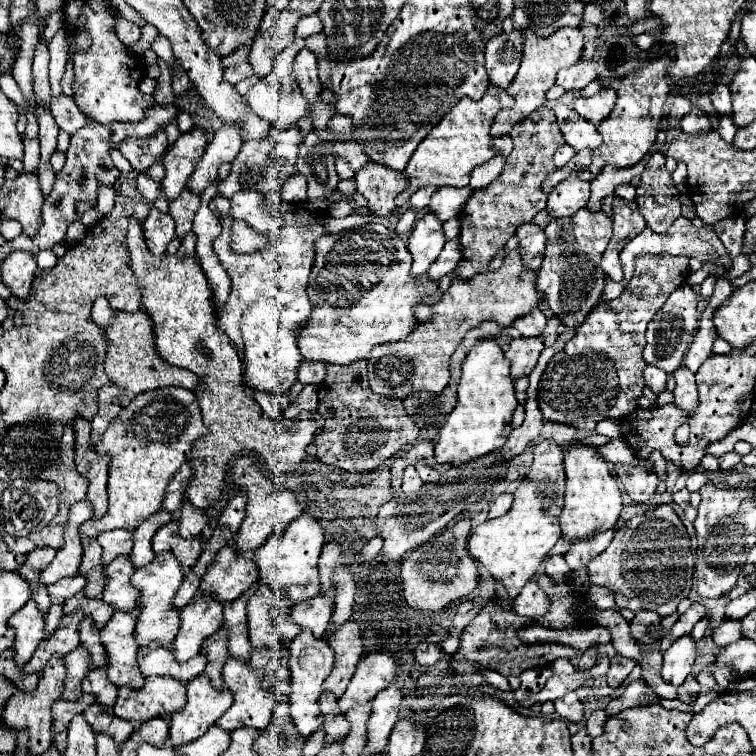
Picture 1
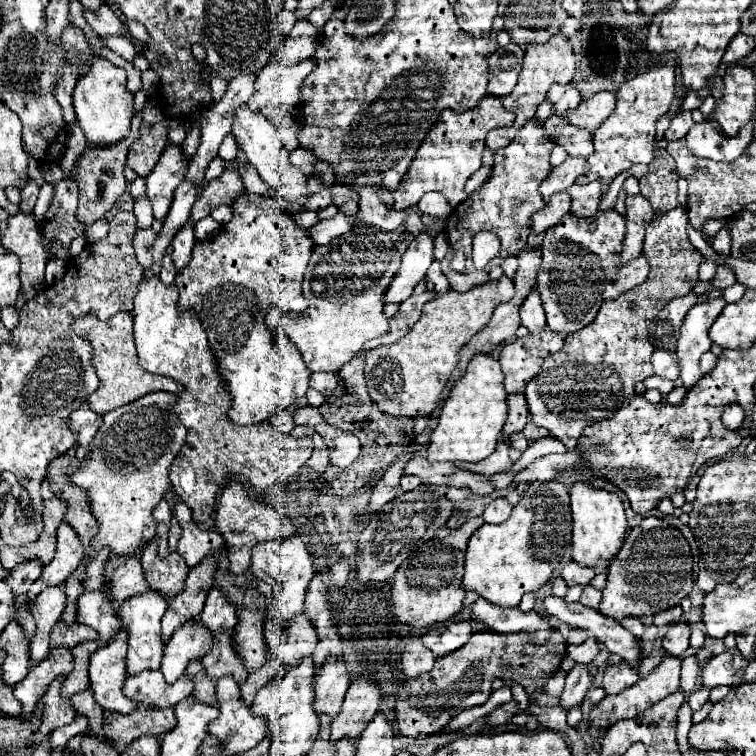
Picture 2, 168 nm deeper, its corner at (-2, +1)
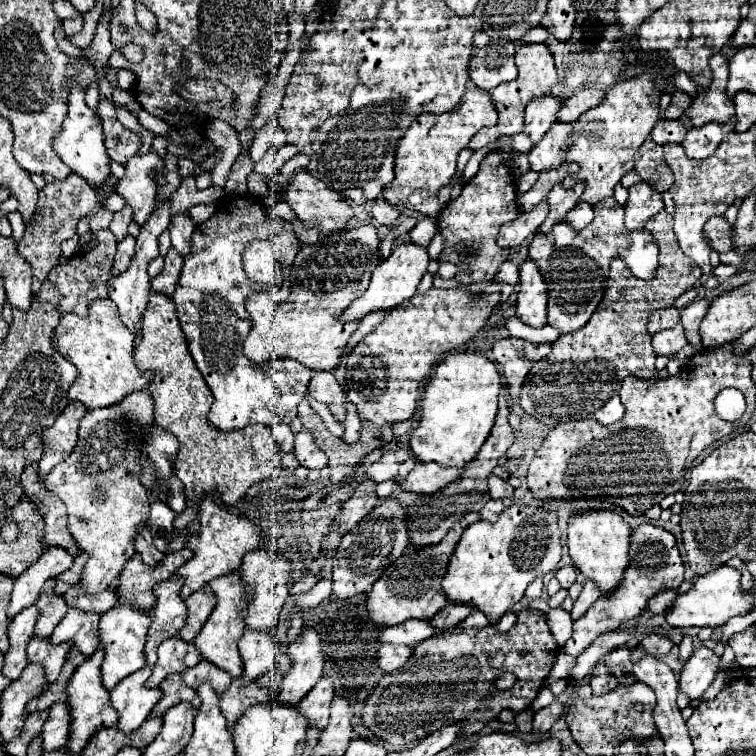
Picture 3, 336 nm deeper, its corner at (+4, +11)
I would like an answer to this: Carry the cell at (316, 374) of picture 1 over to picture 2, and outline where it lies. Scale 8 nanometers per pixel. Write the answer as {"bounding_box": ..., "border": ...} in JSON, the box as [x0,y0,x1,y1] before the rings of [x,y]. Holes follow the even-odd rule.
{"bounding_box":[310,373,338,397],"border":[[[312,373],[310,375],[310,387],[320,391],[324,397],[328,397],[338,387],[338,377],[336,375],[326,375],[326,373],[322,373],[322,375],[314,375]]]}

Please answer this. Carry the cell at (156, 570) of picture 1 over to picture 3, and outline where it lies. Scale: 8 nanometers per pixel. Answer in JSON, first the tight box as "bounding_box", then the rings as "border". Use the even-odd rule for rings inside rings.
{"bounding_box":[98,603,152,689],"border":[[[120,603],[100,617],[100,625],[98,625],[100,645],[106,651],[104,663],[102,663],[102,683],[106,689],[112,689],[118,681],[122,681],[130,673],[146,665],[144,645],[146,645],[146,633],[150,623],[152,623],[150,611],[140,611],[140,609],[134,609],[132,605],[120,605]]]}

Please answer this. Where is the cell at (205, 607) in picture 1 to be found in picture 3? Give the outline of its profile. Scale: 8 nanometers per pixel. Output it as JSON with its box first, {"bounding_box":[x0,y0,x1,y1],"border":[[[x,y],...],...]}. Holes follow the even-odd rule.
{"bounding_box":[146,637,200,687],"border":[[[180,637],[166,639],[158,647],[158,661],[152,667],[152,677],[146,681],[148,687],[158,687],[168,675],[182,673],[188,667],[200,663],[200,653],[196,653],[196,645],[188,643]]]}

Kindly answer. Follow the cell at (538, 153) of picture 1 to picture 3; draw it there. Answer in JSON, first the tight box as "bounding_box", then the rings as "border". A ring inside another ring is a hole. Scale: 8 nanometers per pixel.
{"bounding_box":[438,137,522,287],"border":[[[500,137],[496,141],[500,149],[490,151],[484,161],[480,163],[480,171],[464,185],[460,197],[454,201],[448,201],[444,209],[438,213],[438,233],[444,237],[444,249],[438,257],[438,263],[454,263],[460,265],[462,261],[470,263],[470,273],[468,275],[456,275],[454,279],[468,287],[470,283],[482,283],[482,281],[492,281],[494,275],[498,273],[500,265],[508,259],[510,249],[502,249],[496,243],[498,229],[506,223],[516,219],[522,211],[518,207],[518,191],[516,191],[516,179],[512,175],[510,159],[516,155],[516,151],[510,147],[512,137]],[[464,245],[466,249],[472,249],[474,255],[466,253],[456,253],[456,247]]]}

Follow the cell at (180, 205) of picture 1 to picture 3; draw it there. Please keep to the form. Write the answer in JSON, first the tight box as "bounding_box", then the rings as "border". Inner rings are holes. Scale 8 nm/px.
{"bounding_box":[152,249,184,295],"border":[[[170,249],[168,255],[164,257],[164,261],[166,261],[166,265],[164,265],[162,273],[152,279],[152,289],[166,293],[166,295],[172,295],[176,281],[180,277],[180,271],[182,271],[184,257],[180,257],[180,253],[176,253],[176,249]]]}

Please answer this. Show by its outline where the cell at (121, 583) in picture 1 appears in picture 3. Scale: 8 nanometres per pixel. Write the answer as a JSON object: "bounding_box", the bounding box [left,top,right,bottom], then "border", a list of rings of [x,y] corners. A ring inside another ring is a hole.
{"bounding_box":[50,607,100,657],"border":[[[68,607],[68,613],[54,629],[50,639],[52,643],[72,641],[72,645],[78,647],[88,657],[100,647],[100,641],[96,641],[98,619],[100,619],[98,613],[80,613],[80,609]]]}

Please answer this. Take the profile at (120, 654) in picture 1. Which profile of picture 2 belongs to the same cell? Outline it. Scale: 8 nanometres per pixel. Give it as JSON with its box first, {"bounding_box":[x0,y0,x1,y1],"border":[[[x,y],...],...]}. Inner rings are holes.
{"bounding_box":[90,631,134,715],"border":[[[126,631],[118,633],[114,643],[96,649],[90,657],[90,691],[96,703],[106,711],[130,715],[134,705],[122,695],[122,683],[126,679]]]}

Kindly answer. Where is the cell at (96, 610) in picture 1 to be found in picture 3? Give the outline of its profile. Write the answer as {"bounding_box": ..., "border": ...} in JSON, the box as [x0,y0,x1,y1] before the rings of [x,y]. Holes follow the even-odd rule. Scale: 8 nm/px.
{"bounding_box":[28,637,70,683],"border":[[[32,637],[28,643],[28,661],[42,663],[46,669],[46,681],[52,683],[62,671],[62,665],[66,661],[70,647],[68,645],[52,645],[50,639],[44,637]]]}

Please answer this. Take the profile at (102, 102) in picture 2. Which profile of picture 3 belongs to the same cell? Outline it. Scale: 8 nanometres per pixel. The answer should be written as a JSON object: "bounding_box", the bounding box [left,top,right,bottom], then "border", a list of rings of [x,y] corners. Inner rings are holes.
{"bounding_box":[54,85,110,187],"border":[[[72,85],[70,99],[68,99],[68,117],[64,119],[60,137],[56,137],[54,149],[60,155],[60,159],[76,175],[84,177],[88,183],[94,183],[98,187],[110,175],[110,167],[108,167],[110,157],[106,153],[104,131],[102,131],[102,125],[100,125],[100,117],[86,105],[86,99],[84,97],[86,97],[86,89],[80,89],[80,85]]]}

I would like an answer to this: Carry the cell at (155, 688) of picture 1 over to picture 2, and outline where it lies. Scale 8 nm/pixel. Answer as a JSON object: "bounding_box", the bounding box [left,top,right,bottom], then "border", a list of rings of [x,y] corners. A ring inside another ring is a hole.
{"bounding_box":[102,707,176,751],"border":[[[168,707],[166,711],[132,711],[130,715],[116,715],[104,711],[104,727],[102,739],[114,741],[118,751],[124,751],[134,739],[144,735],[164,735],[176,727],[174,709]]]}

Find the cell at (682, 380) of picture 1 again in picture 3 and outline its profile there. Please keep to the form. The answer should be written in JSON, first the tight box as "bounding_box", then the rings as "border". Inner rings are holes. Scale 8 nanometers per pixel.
{"bounding_box":[680,299,710,345],"border":[[[698,299],[698,301],[692,301],[690,305],[686,305],[686,307],[682,309],[680,325],[684,325],[684,335],[686,335],[688,343],[692,343],[692,345],[698,345],[698,343],[700,343],[698,327],[700,327],[700,321],[702,321],[702,317],[706,315],[708,307],[710,307],[710,301]]]}

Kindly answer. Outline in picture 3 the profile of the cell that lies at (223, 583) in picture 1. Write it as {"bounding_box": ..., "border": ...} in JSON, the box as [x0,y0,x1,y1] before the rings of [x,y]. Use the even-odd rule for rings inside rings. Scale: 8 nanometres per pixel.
{"bounding_box":[180,585,216,641],"border":[[[204,585],[200,591],[196,591],[190,597],[186,597],[188,621],[180,629],[180,637],[184,641],[194,641],[196,639],[196,635],[202,629],[202,625],[208,621],[208,615],[212,613],[214,605],[216,605],[216,599],[214,599],[214,593],[212,593],[210,585]]]}

